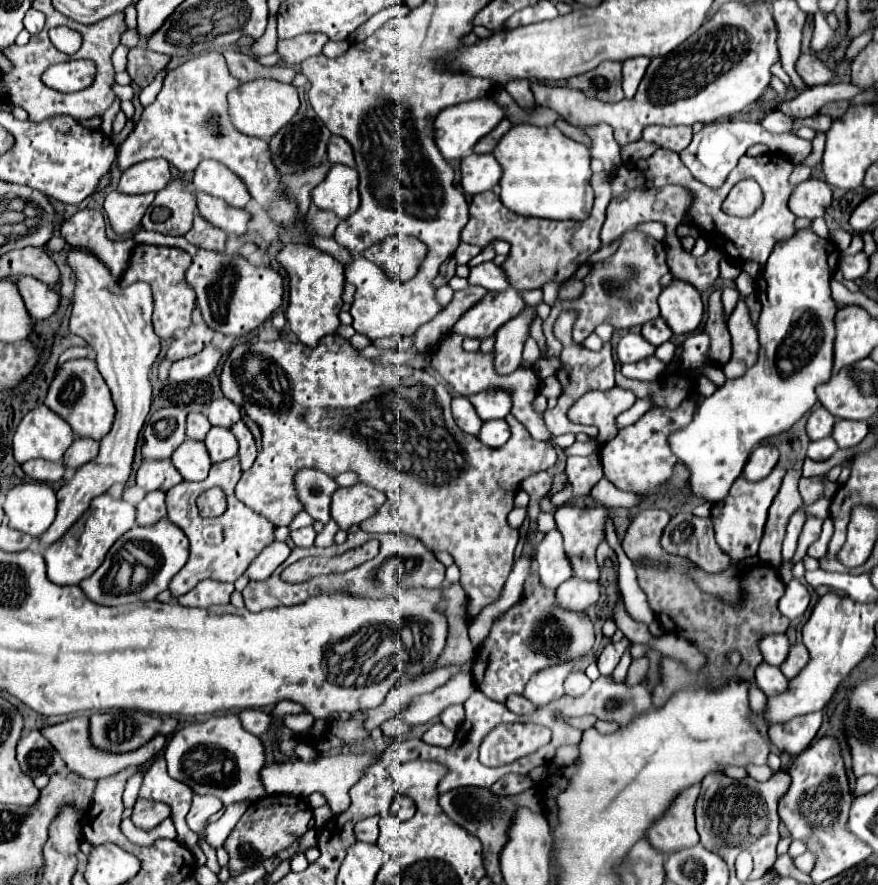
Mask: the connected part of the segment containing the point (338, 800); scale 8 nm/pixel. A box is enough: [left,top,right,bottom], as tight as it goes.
[260,753,378,817]

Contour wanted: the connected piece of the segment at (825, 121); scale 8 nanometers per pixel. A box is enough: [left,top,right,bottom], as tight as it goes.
[794,113,834,132]

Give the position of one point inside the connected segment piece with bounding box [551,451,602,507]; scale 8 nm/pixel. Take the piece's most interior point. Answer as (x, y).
(583, 473)

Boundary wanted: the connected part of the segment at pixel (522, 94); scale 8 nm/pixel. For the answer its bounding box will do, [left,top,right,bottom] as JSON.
[504,81,534,109]

